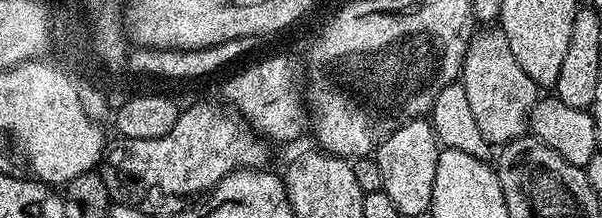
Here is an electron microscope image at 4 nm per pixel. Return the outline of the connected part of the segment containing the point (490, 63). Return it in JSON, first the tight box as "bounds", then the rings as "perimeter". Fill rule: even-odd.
{"bounds":[462,26,538,146],"perimeter":[[[488,26],[477,31],[466,50],[462,83],[466,90],[466,99],[470,101],[470,111],[478,122],[478,130],[482,130],[482,138],[486,138],[493,146],[503,146],[512,140],[518,140],[529,131],[528,116],[538,99],[536,83],[518,66],[514,54],[510,50],[510,42],[506,42],[506,34],[498,26]]]}

